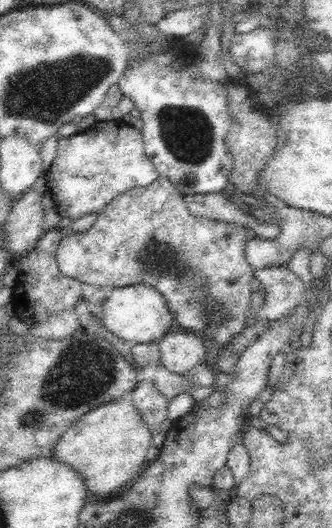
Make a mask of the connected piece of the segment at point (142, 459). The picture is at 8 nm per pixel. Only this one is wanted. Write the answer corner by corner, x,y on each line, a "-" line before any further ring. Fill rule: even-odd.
131,400
107,402
105,405
86,412
64,431
54,447
53,459
66,464
66,467
72,468
84,478
89,497
108,497
120,491
130,480
138,479
140,474
143,474
148,462
146,453
152,445
153,434
154,432
143,423
140,413

